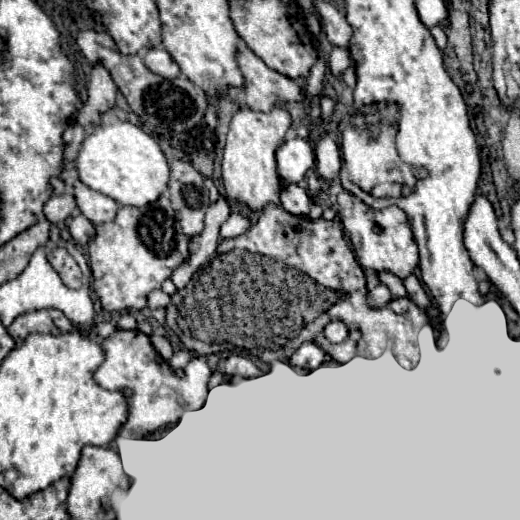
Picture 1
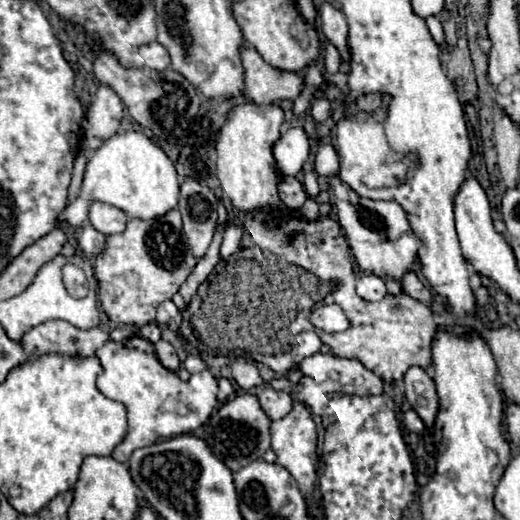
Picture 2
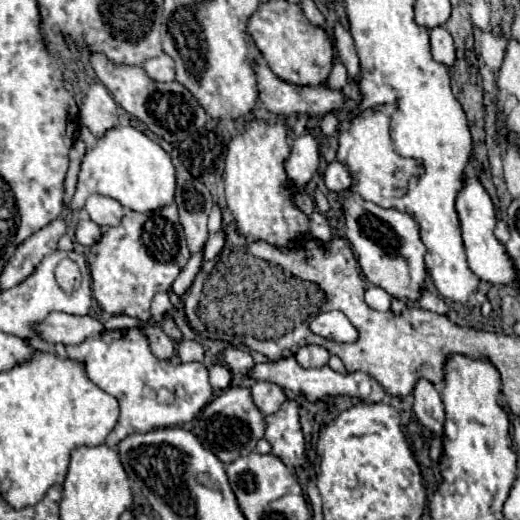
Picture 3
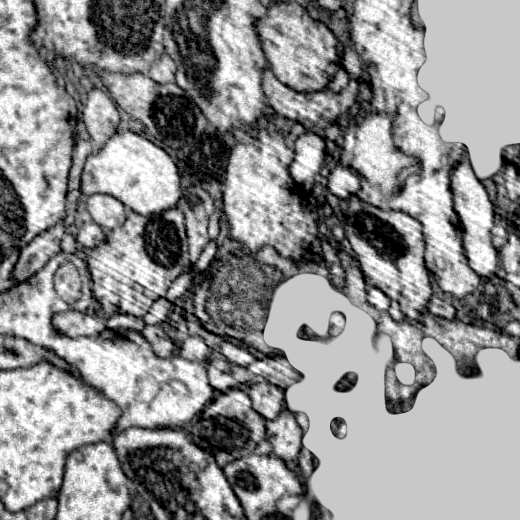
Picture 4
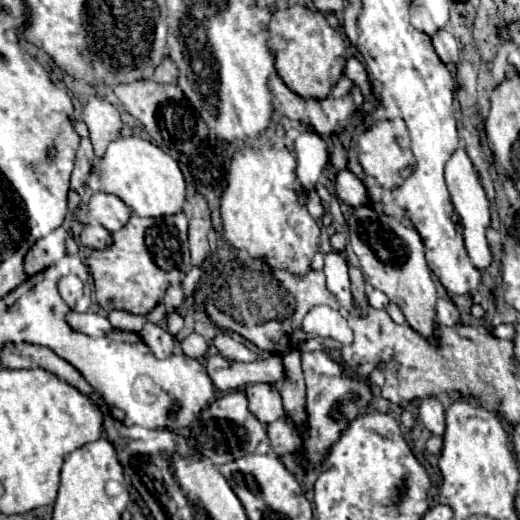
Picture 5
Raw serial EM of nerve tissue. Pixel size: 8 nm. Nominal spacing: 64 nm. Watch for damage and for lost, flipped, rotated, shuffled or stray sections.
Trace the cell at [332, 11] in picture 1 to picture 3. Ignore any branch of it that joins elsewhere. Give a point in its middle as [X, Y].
[345, 45]

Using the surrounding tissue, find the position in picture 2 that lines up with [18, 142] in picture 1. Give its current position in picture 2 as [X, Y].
[24, 152]

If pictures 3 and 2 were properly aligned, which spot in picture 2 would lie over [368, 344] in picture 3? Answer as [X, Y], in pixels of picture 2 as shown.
[362, 334]

